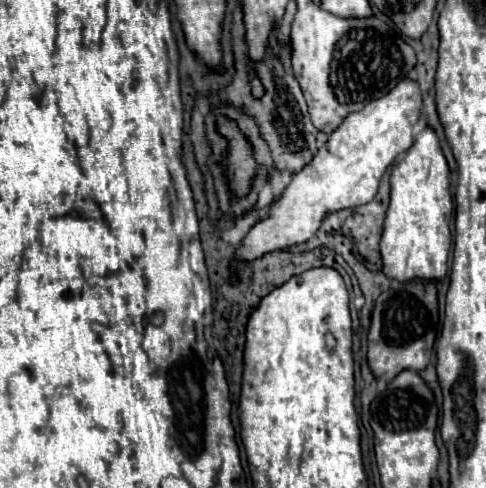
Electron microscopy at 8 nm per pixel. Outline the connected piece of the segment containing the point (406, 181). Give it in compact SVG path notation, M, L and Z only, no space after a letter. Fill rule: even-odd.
M426 126L414 138L414 146L400 158L390 174L390 206L386 210L380 254L384 274L398 282L412 278L444 278L448 248L452 244L450 219L454 201L450 194L450 168L436 132Z

